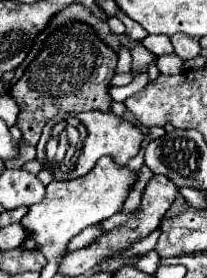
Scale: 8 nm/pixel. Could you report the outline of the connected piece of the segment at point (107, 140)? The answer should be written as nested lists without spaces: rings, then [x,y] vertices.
[[[85,111],[85,113],[77,113],[77,119],[87,127],[89,135],[87,135],[83,147],[79,149],[79,157],[77,157],[75,163],[67,163],[67,161],[65,161],[65,153],[59,153],[55,159],[47,159],[47,149],[45,149],[45,147],[47,147],[47,141],[51,139],[53,125],[62,121],[62,114],[56,115],[51,118],[51,121],[46,123],[42,130],[39,143],[37,143],[37,159],[43,163],[45,169],[49,169],[49,171],[55,175],[55,179],[59,179],[59,181],[63,179],[63,181],[65,181],[65,179],[83,177],[83,175],[87,175],[87,173],[95,167],[95,163],[97,163],[99,157],[103,157],[103,155],[111,155],[117,163],[123,163],[123,165],[125,165],[131,157],[135,157],[135,155],[139,153],[141,141],[143,141],[145,135],[141,133],[141,129],[139,129],[137,125],[133,125],[133,123],[127,121],[125,117],[119,117],[119,115],[111,113],[111,111],[105,111],[105,113],[103,113],[103,111]]]

